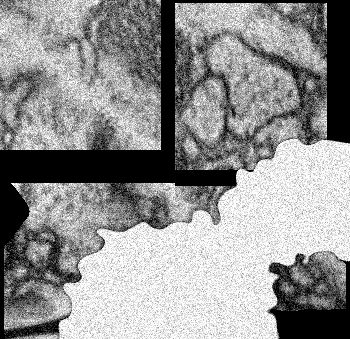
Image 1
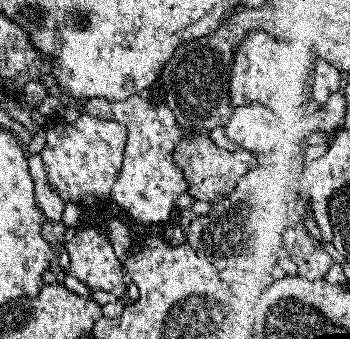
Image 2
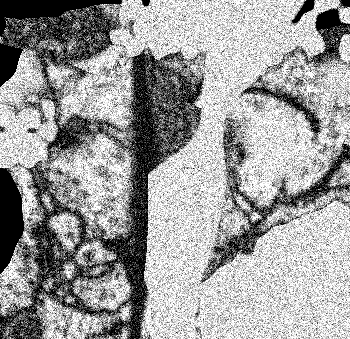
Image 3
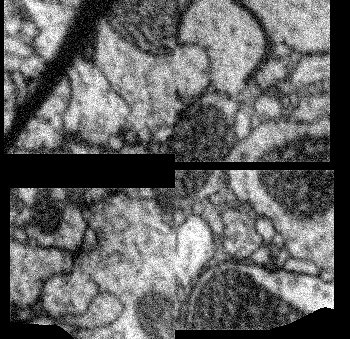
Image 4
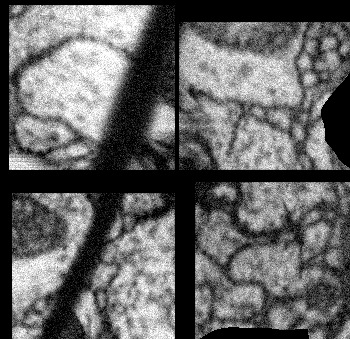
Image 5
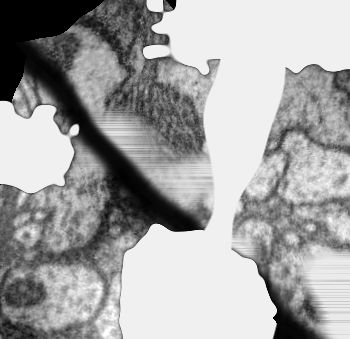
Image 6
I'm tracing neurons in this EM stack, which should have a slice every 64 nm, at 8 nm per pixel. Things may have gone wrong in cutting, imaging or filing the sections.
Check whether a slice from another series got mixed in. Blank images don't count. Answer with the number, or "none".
none

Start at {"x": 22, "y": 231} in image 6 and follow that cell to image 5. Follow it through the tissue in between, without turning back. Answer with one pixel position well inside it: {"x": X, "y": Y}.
{"x": 314, "y": 237}

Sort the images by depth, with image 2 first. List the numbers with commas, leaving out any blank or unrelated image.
2, 3, 4, 5, 1, 6

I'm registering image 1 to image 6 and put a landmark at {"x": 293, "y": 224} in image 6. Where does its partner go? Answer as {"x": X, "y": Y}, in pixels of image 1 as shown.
{"x": 250, "y": 154}

